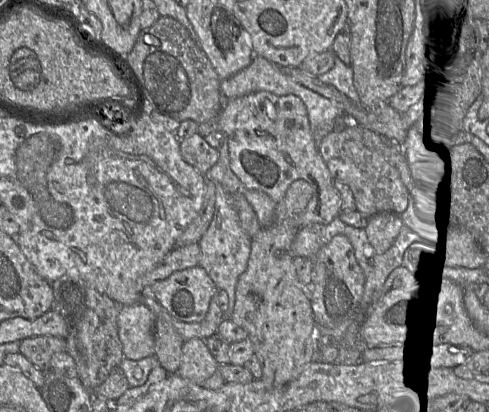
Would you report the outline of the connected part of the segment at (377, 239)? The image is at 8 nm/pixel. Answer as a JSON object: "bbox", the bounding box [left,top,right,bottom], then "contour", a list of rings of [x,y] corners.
{"bbox":[365,213,403,252],"contour":[[[378,213],[369,217],[365,231],[375,252],[386,252],[393,245],[403,225],[401,216],[396,213]]]}

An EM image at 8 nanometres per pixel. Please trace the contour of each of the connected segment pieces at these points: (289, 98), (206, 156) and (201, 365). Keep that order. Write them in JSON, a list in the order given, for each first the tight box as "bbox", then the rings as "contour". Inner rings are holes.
[{"bbox":[217,91,340,228],"contour":[[[258,91],[258,92],[250,93],[244,96],[240,96],[237,98],[227,99],[221,111],[219,112],[217,119],[218,119],[218,130],[222,131],[228,140],[230,168],[233,171],[233,173],[240,179],[244,188],[263,191],[267,195],[269,195],[274,202],[278,203],[283,199],[288,187],[293,181],[297,179],[303,179],[303,180],[308,181],[311,185],[314,185],[315,193],[313,194],[312,198],[307,204],[305,210],[299,216],[300,228],[305,227],[309,224],[313,224],[313,223],[326,225],[326,224],[329,224],[335,217],[339,216],[340,214],[339,192],[336,190],[333,184],[333,178],[330,174],[330,171],[319,152],[319,147],[317,143],[314,140],[311,127],[310,127],[307,108],[304,102],[298,96],[294,94],[276,95],[268,91]]]},{"bbox":[180,133,219,175],"contour":[[[198,133],[180,140],[184,160],[204,175],[218,160],[219,150],[209,145]]]},{"bbox":[177,338,219,385],"contour":[[[199,338],[186,340],[182,346],[181,364],[177,374],[201,385],[218,370],[219,363],[210,353],[205,341]]]}]

